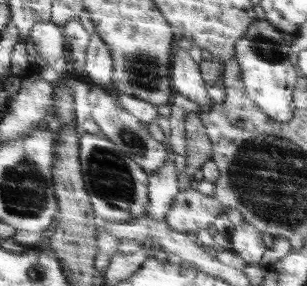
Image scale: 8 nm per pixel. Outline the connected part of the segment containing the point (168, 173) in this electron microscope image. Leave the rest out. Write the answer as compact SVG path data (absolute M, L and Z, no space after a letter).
M158 116L157 122L164 131L164 147L168 151L168 158L164 166L155 173L150 174L149 208L145 210L146 217L154 220L164 220L170 210L178 190L178 172L175 168L175 153L170 148L170 124L168 118Z

